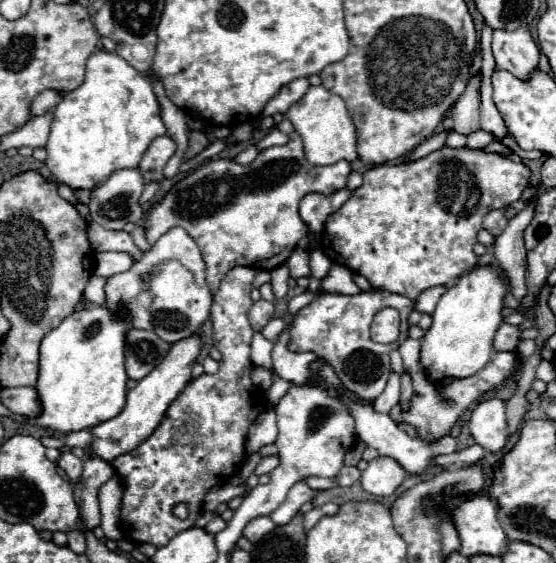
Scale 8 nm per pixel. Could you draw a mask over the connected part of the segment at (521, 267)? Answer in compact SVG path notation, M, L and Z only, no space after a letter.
M535 200L519 212L515 218L509 220L505 232L495 238L495 258L501 268L505 268L509 282L511 282L511 292L521 304L521 300L527 296L527 282L525 282L525 272L527 272L527 260L525 260L525 246L523 246L523 232L529 226L533 218L533 208Z

